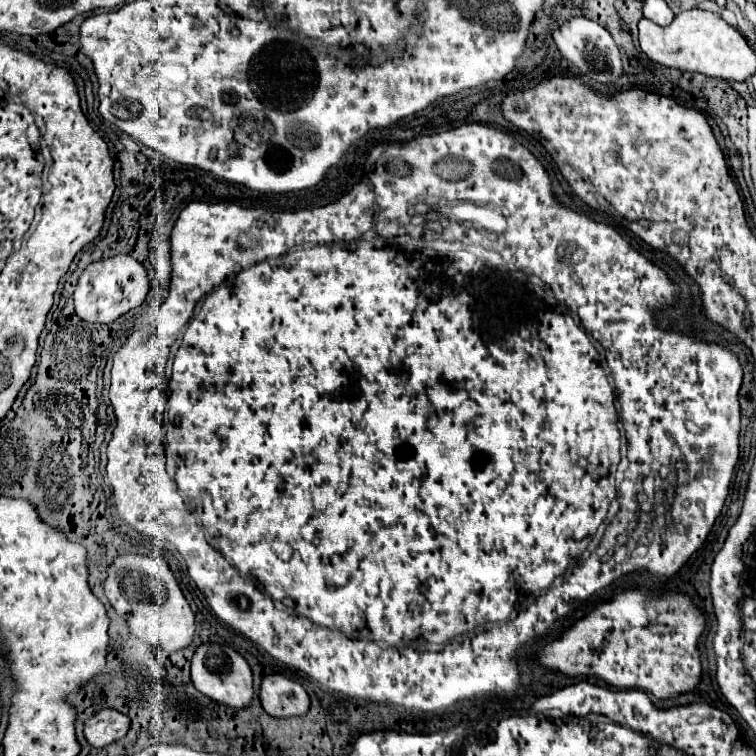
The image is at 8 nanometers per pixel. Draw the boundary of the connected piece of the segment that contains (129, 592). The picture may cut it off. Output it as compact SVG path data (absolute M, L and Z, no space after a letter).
M122 553L108 565L108 577L104 581L106 597L120 617L124 617L132 633L154 647L176 651L192 643L196 619L182 595L182 589L170 571L166 559L160 553L138 555Z

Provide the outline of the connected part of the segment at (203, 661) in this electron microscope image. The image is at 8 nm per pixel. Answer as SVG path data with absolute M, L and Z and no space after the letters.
M202 643L192 657L192 683L194 687L204 693L206 697L230 705L230 707L244 707L252 699L252 671L246 659L232 647L220 643Z

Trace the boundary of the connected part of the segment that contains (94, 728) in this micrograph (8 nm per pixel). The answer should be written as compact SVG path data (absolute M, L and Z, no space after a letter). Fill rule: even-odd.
M102 709L84 721L84 737L92 747L106 747L122 739L130 729L130 719L114 709Z

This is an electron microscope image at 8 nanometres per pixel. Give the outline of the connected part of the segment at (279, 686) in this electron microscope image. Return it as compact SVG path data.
M266 675L260 683L260 703L272 717L302 717L310 707L308 693L296 681L284 675Z

